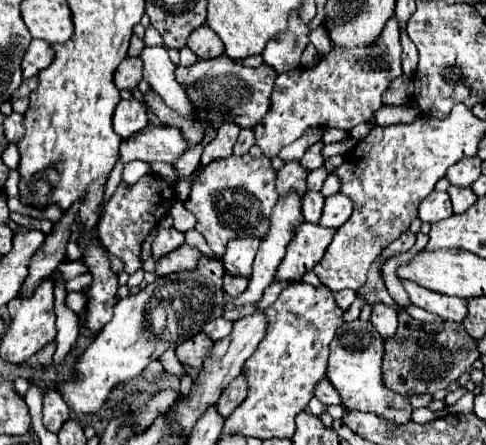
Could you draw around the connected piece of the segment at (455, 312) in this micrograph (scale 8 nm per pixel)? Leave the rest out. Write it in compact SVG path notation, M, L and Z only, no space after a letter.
M402 280L402 286L408 292L414 306L420 306L432 314L438 314L444 320L464 322L468 316L468 300L464 300L464 298L436 294L412 280Z

